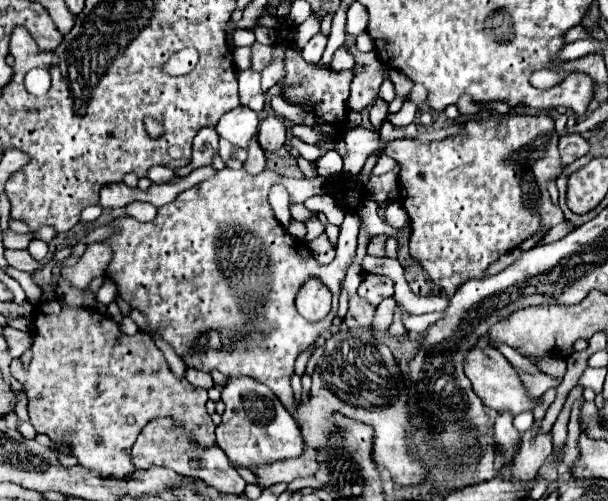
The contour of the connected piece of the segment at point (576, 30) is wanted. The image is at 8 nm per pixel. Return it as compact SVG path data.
M573 26L573 28L569 28L567 32L565 32L565 36L563 36L563 40L569 44L569 42L573 42L573 40L579 40L579 38L591 38L591 32L587 32L583 26Z

